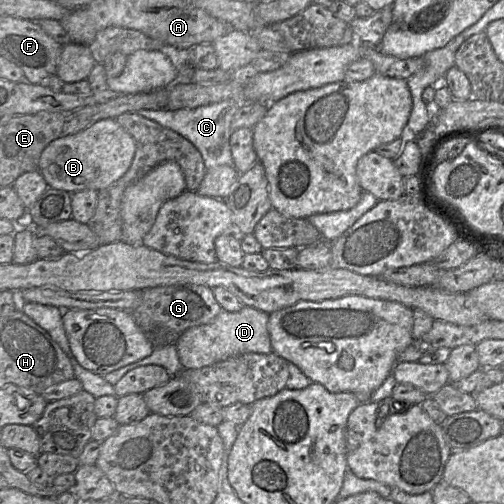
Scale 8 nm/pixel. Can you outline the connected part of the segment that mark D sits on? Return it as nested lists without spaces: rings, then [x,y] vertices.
[[[249,306],[238,312],[222,309],[211,323],[192,327],[179,336],[175,343],[179,360],[184,369],[198,369],[243,353],[271,353],[268,320],[268,313]]]

